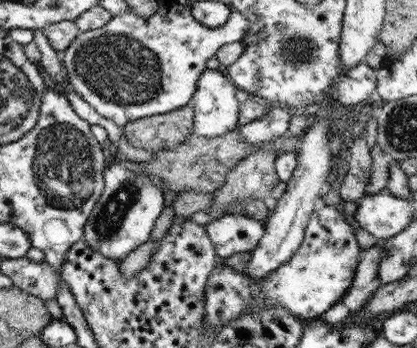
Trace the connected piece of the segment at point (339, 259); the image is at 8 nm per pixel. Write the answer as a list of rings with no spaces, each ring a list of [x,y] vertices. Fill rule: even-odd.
[[[320,205],[311,215],[298,252],[266,277],[264,283],[252,283],[248,277],[236,274],[229,265],[215,255],[215,267],[207,281],[204,315],[201,323],[207,329],[219,332],[243,315],[247,309],[283,307],[301,321],[312,321],[328,311],[332,304],[342,299],[356,275],[362,250],[355,235],[356,226],[340,214],[334,206]]]

